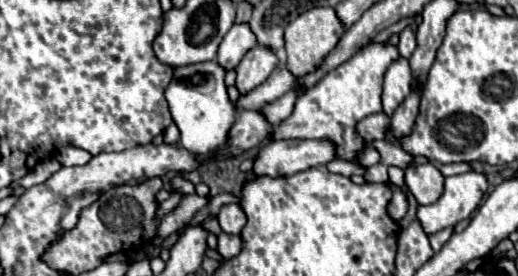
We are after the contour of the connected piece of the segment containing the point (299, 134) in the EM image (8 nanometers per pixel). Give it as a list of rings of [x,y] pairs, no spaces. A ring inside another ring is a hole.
[[[370,42],[360,48],[348,62],[344,62],[336,72],[330,72],[312,88],[296,100],[294,112],[274,130],[274,138],[330,138],[338,146],[338,158],[354,160],[354,156],[364,150],[364,140],[356,136],[356,122],[368,114],[382,110],[382,76],[388,66],[396,62],[396,46],[390,42]]]

